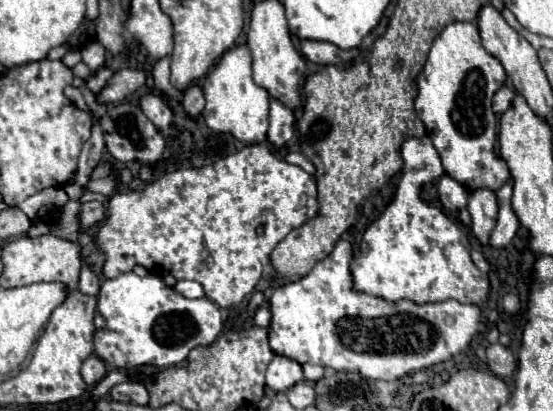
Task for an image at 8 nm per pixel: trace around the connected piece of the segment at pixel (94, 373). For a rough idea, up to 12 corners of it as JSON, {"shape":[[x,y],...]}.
{"shape":[[98,356],[83,362],[81,376],[93,386],[106,376],[106,366]]}

